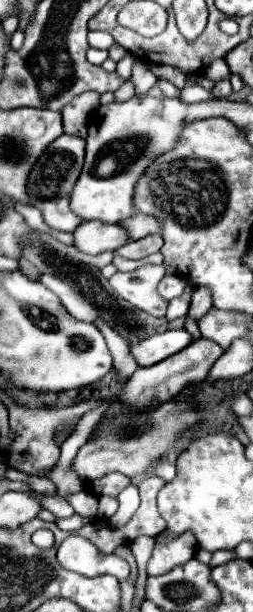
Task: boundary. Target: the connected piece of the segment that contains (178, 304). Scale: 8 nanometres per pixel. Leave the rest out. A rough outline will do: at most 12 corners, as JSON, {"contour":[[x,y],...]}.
{"contour":[[187,286],[183,296],[169,300],[169,322],[187,316],[193,290]]}

